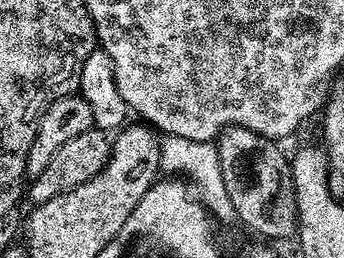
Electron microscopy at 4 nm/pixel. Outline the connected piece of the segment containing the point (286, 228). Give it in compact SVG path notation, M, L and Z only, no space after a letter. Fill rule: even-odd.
M242 126L225 128L214 143L226 193L233 203L237 221L268 240L284 240L291 232L293 235L298 228L294 219L294 200L291 195L280 196L280 191L290 184L290 160L286 152L284 156L281 145Z

